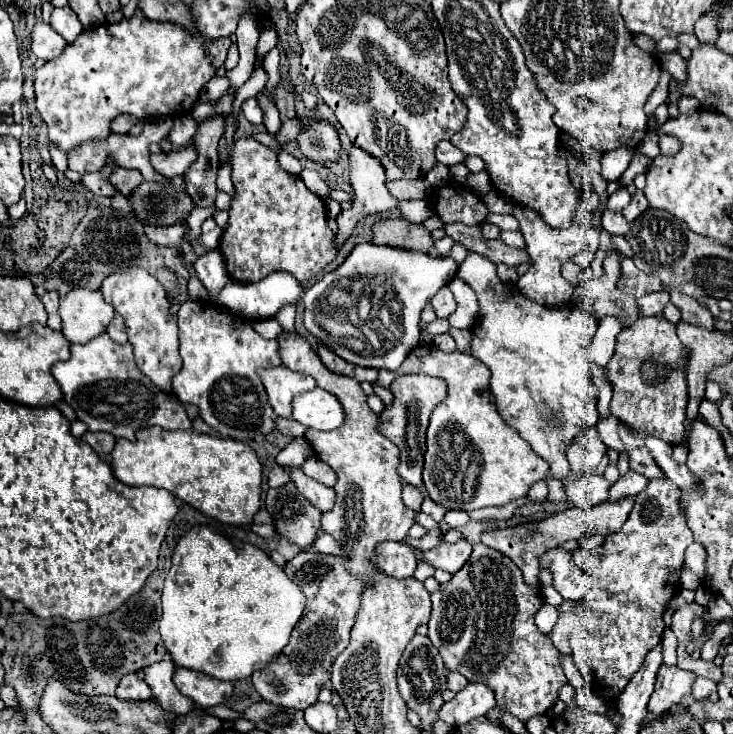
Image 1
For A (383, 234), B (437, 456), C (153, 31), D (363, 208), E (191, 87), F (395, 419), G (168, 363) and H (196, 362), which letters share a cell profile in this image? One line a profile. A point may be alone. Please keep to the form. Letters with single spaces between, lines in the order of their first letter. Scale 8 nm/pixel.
A
B
C E
D
F
G
H

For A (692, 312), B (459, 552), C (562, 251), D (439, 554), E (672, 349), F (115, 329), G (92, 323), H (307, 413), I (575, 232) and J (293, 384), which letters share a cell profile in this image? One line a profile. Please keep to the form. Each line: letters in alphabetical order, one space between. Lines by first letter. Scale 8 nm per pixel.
A
B D
C I
E
F
G
H
J

